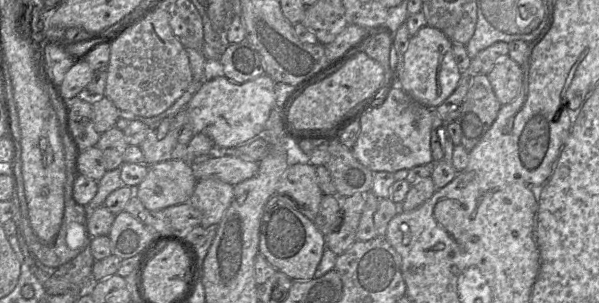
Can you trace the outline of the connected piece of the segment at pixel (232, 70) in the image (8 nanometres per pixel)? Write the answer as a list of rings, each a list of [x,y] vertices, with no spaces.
[[[247,40],[226,45],[219,62],[220,72],[235,83],[244,83],[265,74],[260,55]]]

